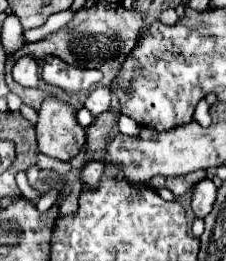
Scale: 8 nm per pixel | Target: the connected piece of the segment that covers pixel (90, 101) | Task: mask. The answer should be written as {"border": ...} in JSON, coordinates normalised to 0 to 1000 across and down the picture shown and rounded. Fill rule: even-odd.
{"border":[[[425,333],[425,341],[398,349],[372,410],[381,410],[407,441],[434,441],[434,433],[487,418],[487,387],[496,387],[487,333]]]}

